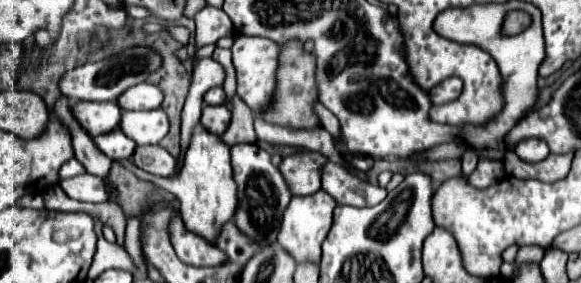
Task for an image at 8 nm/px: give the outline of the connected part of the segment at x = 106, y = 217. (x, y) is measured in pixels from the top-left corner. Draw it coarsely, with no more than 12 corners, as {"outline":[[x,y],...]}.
{"outline":[[116,202],[86,204],[84,212],[108,222],[124,244],[126,218]]}

